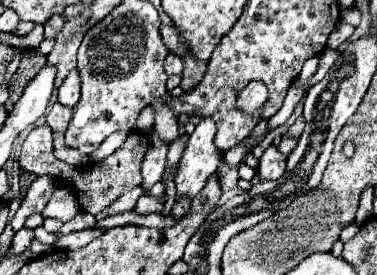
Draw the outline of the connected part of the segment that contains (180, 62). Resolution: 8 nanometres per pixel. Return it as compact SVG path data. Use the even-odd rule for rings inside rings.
M170 52L170 54L166 56L164 70L172 76L172 74L180 74L180 72L182 72L182 68L184 68L184 58L182 58L182 56L178 56L178 54L174 54L174 52Z

